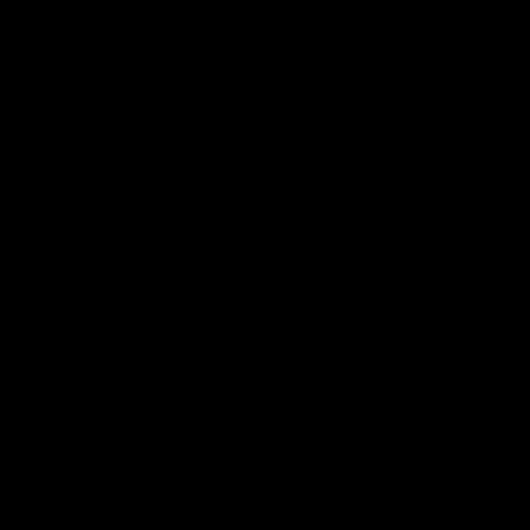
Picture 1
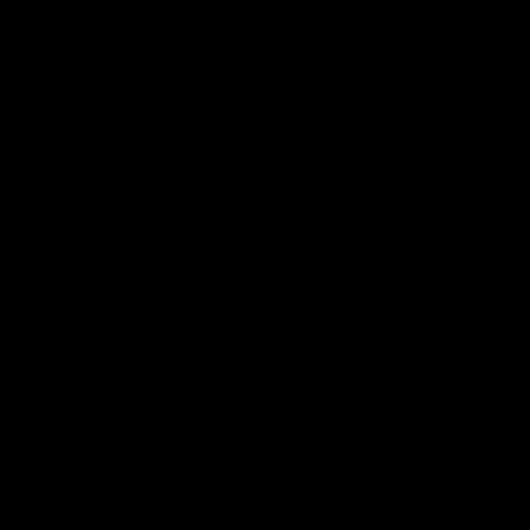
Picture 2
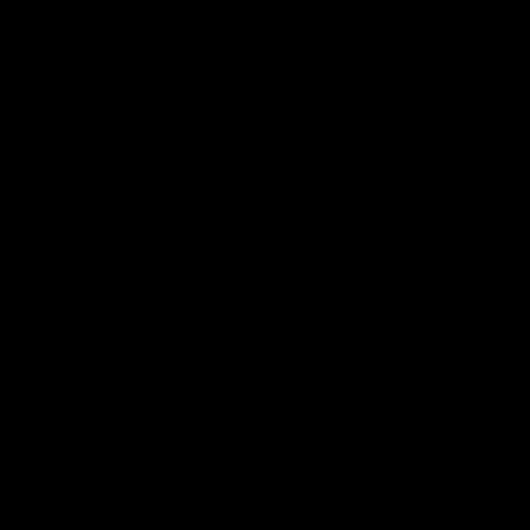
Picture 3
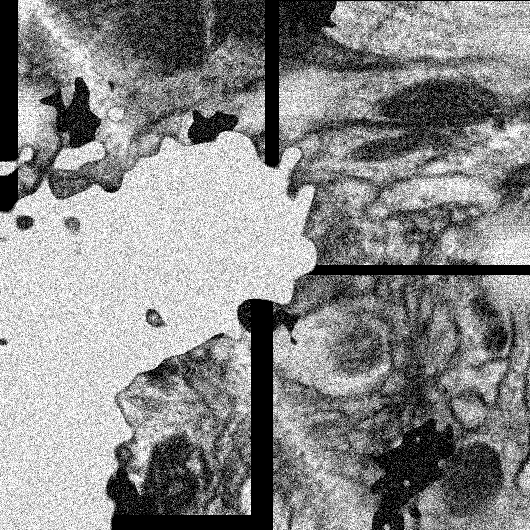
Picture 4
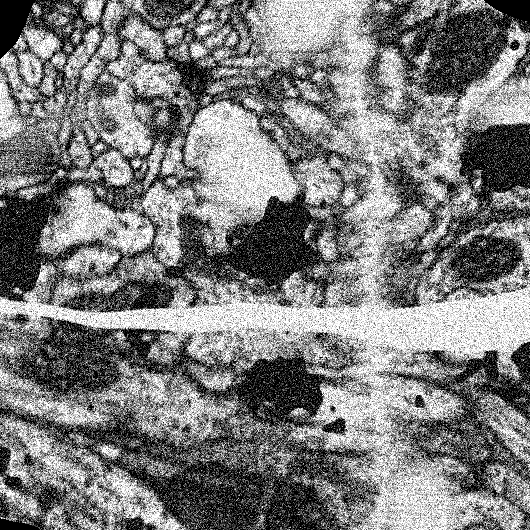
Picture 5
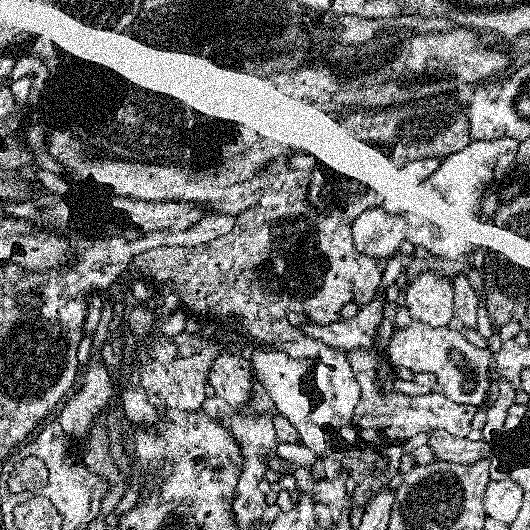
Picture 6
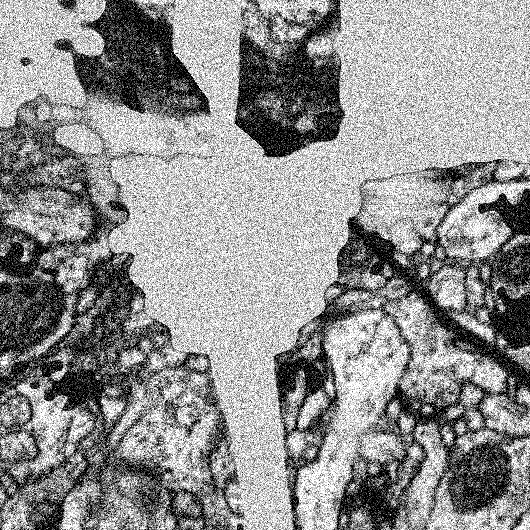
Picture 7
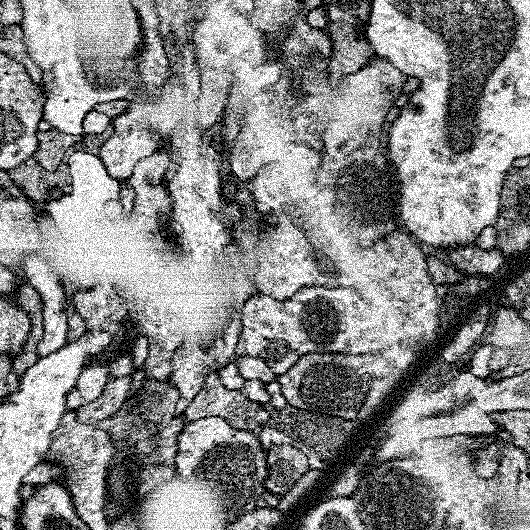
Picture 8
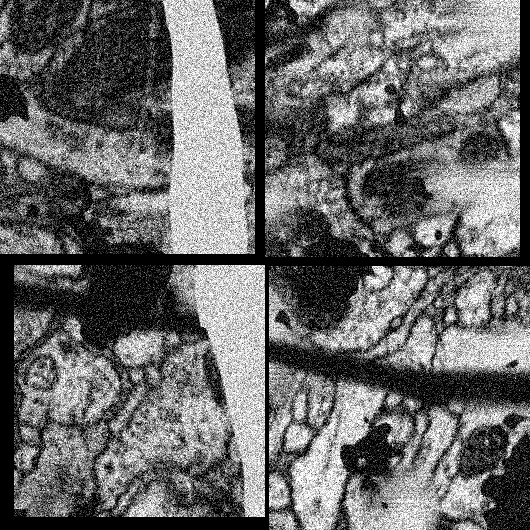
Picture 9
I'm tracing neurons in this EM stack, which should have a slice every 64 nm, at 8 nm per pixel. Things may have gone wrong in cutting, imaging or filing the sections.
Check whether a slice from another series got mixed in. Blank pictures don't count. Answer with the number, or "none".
8

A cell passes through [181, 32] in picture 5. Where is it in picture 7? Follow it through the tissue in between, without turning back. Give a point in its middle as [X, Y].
[476, 420]

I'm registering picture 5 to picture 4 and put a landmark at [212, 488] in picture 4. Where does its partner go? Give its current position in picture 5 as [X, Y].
[416, 31]

